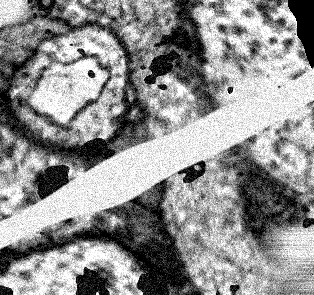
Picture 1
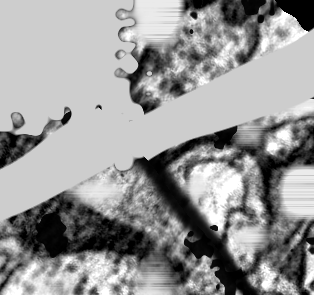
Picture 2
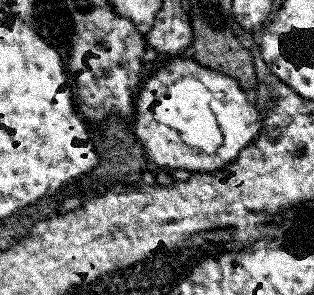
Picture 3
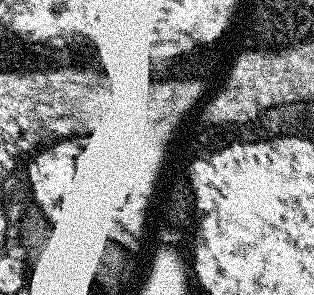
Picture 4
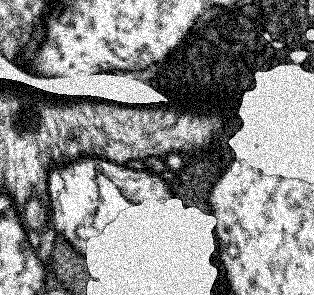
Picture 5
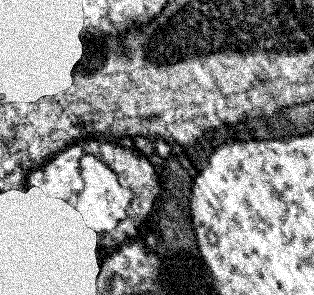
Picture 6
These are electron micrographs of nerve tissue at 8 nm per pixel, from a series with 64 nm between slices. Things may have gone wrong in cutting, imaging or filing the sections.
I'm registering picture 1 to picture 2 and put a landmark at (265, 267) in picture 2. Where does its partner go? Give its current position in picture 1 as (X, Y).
(77, 12)

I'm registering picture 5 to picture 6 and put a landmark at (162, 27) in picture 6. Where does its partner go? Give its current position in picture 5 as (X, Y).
(178, 58)

